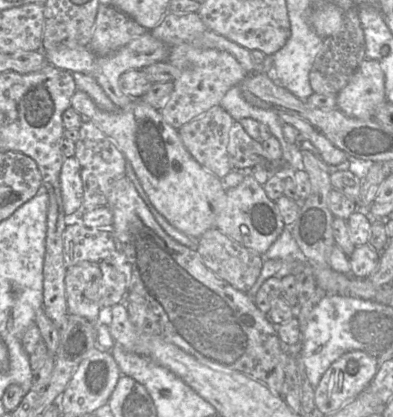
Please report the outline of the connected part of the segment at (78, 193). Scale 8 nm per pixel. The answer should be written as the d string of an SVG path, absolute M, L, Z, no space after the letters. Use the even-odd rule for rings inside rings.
M76 157L66 158L60 171L60 187L66 215L78 211L83 201L83 183Z

